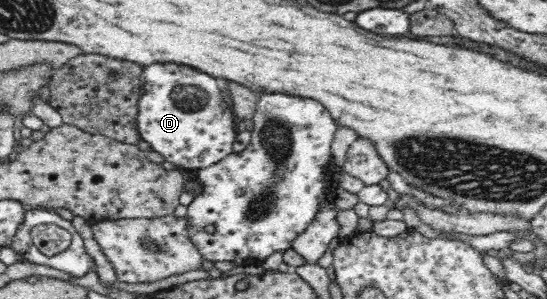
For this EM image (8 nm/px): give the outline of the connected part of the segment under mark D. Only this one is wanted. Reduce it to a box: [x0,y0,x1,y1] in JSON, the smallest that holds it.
[137,64,237,170]

